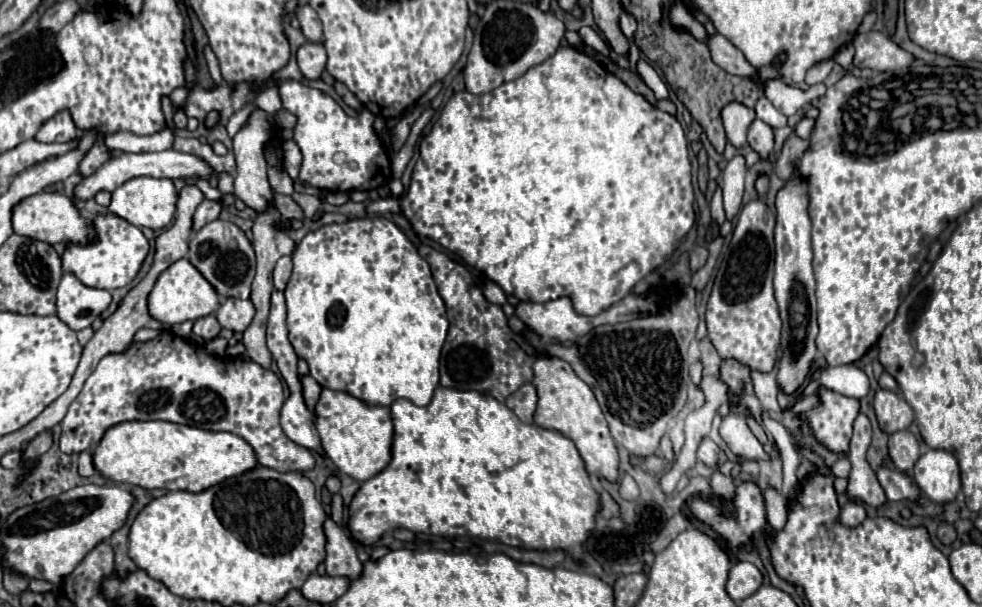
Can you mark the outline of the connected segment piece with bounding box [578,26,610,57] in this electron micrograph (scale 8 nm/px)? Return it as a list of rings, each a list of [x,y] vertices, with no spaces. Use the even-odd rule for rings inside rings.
[[[583,26],[579,31],[579,35],[584,41],[586,46],[589,46],[593,50],[603,54],[604,56],[609,56],[610,49],[606,41],[601,38],[599,33],[589,26]]]

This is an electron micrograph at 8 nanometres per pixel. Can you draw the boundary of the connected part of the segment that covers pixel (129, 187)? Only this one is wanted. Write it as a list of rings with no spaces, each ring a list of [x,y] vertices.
[[[133,178],[127,180],[125,184],[121,184],[113,194],[111,194],[111,204],[109,204],[109,212],[113,212],[115,216],[127,220],[129,224],[137,226],[137,228],[153,228],[153,230],[161,230],[165,228],[175,214],[175,202],[177,202],[177,192],[171,180],[167,178]]]

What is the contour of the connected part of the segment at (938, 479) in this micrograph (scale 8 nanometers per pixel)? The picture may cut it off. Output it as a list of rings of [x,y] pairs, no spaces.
[[[929,450],[925,452],[915,468],[913,478],[921,492],[937,504],[947,504],[955,500],[961,490],[961,474],[955,456],[947,450]]]

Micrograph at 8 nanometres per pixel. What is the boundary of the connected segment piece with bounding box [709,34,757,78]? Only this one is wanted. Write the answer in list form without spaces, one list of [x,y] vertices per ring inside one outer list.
[[[721,34],[711,36],[709,50],[711,50],[713,62],[729,74],[735,74],[741,78],[749,78],[749,74],[757,74],[757,68],[751,66],[747,62],[747,58],[741,54],[741,50],[737,50],[725,36],[721,36]]]

